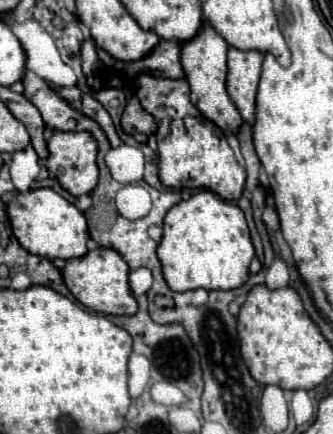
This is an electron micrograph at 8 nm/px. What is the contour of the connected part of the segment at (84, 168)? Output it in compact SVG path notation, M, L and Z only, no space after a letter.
M54 132L48 140L50 156L46 160L46 168L56 174L56 180L68 190L72 196L90 194L98 182L98 166L96 166L96 142L88 132Z

